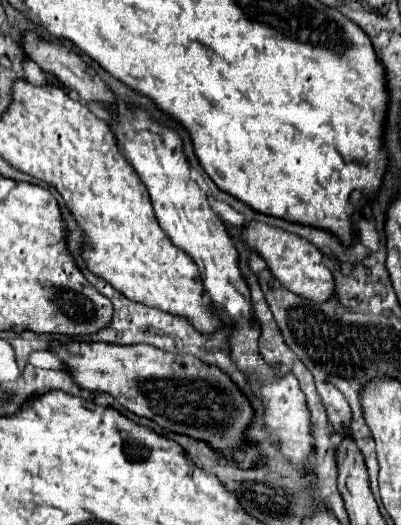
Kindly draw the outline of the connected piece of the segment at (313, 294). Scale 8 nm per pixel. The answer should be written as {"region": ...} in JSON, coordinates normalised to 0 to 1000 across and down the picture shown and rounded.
{"region":[[[656,423],[616,427],[616,434],[606,434],[606,457],[631,476],[641,476],[656,488],[656,495],[666,495],[666,507],[671,507],[676,522],[721,556],[731,556],[751,568],[781,571],[781,575],[810,575],[810,571],[820,571],[820,564],[830,564],[830,556],[835,556],[830,522],[805,503],[800,476],[786,472],[771,457],[746,453],[746,450],[736,450],[726,442],[711,442],[711,438],[696,438],[696,434],[676,434]]]}

